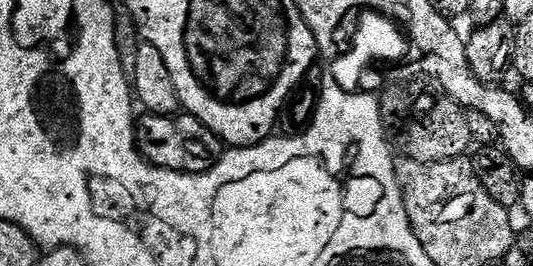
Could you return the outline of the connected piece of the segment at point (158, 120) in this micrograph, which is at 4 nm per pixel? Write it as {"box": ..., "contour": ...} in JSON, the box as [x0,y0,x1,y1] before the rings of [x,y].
{"box":[134,112,224,174],"contour":[[[179,112],[173,116],[168,114],[148,114],[143,113],[137,119],[134,127],[134,143],[138,146],[138,151],[146,161],[151,162],[153,166],[159,166],[172,172],[181,174],[203,174],[212,169],[212,167],[222,159],[224,153],[224,143],[222,139],[217,138],[213,132],[204,125],[198,118],[191,114]]]}

